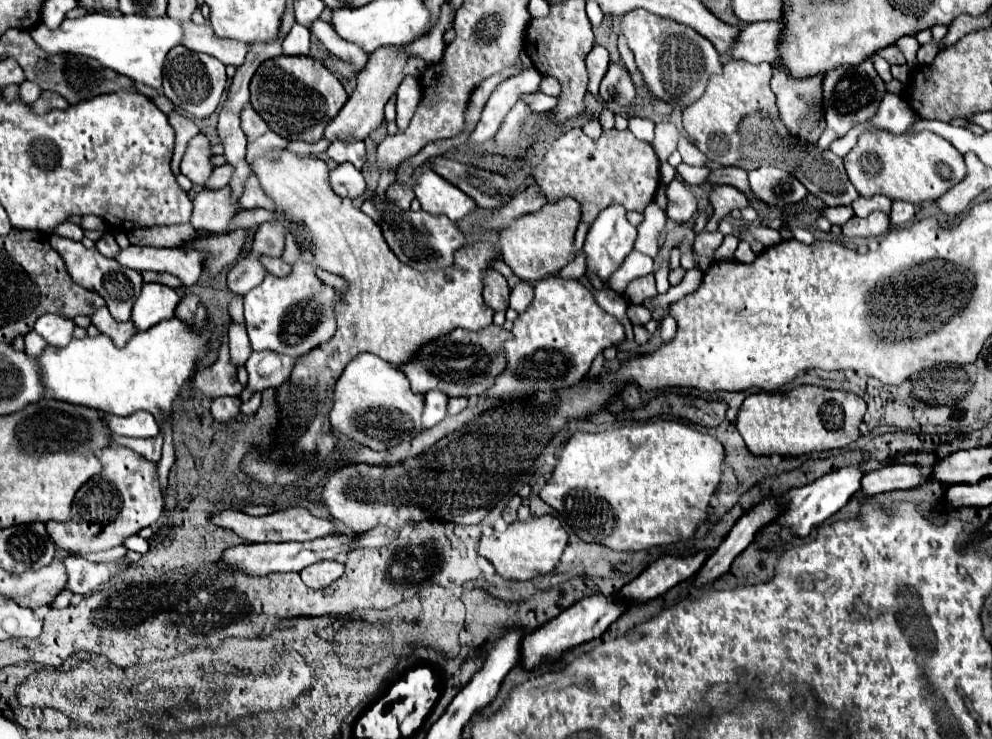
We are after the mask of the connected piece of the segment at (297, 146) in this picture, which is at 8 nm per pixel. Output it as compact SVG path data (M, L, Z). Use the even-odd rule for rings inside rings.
M322 138L317 143L313 144L308 144L304 141L291 141L287 146L287 150L304 157L323 153L329 145L330 142L326 138Z

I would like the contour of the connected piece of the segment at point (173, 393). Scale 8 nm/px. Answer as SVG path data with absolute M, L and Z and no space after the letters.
M172 317L150 327L148 331L136 333L122 349L118 349L106 335L72 339L66 347L46 347L38 357L42 381L48 395L60 401L100 409L120 417L132 415L136 411L152 413L162 427L164 437L158 477L162 489L166 489L168 473L176 457L172 445L172 425L162 423L162 419L166 413L172 415L174 399L178 397L182 385L192 379L196 365L204 359L212 331L214 323L208 319L202 327L192 327L178 317Z

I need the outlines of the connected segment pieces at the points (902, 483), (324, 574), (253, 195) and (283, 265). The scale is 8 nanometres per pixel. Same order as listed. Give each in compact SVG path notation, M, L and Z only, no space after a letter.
M884 465L876 471L870 471L862 477L862 495L874 497L878 493L894 491L894 489L910 489L930 481L932 467L916 467L916 465Z
M320 561L300 571L302 581L310 589L324 589L344 573L344 565L336 561Z
M250 175L250 179L246 181L246 189L244 189L244 195L240 197L240 205L242 205L244 209L264 207L264 209L268 209L268 211L274 211L274 201L262 191L256 175Z
M260 257L262 265L266 265L266 269L272 273L272 275L278 275L278 277L286 277L290 275L290 265L282 259L274 259L274 257Z

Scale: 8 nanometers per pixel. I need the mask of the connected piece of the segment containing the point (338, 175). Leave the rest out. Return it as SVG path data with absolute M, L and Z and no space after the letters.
M342 163L336 169L330 171L330 187L340 197L360 197L366 189L364 177L358 169L354 169L350 163Z

